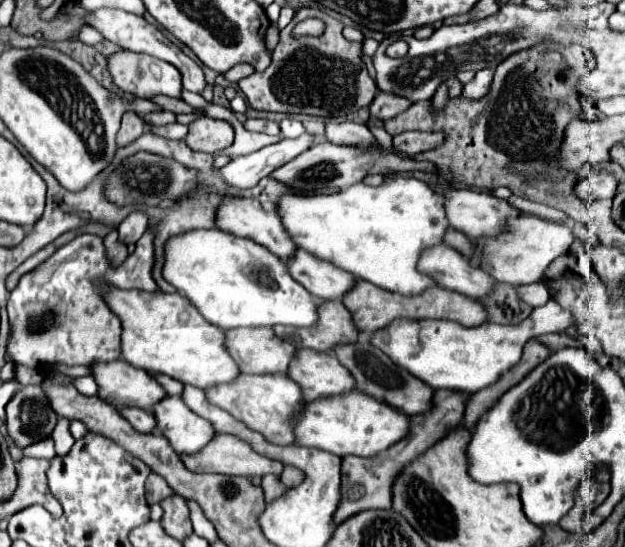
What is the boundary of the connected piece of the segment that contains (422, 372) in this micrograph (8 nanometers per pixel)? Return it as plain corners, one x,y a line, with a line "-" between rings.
549,300
547,304
533,308
529,318
515,326
487,322
483,326
465,328
451,320
411,322
409,318
399,318
399,322
391,322
391,326
373,332
371,344
383,350
397,366
403,366
409,374
413,374
421,382
427,382
427,386
431,386
433,390
447,388
475,394
493,384
505,370
519,362
521,350
529,338
563,332
571,324
571,314

